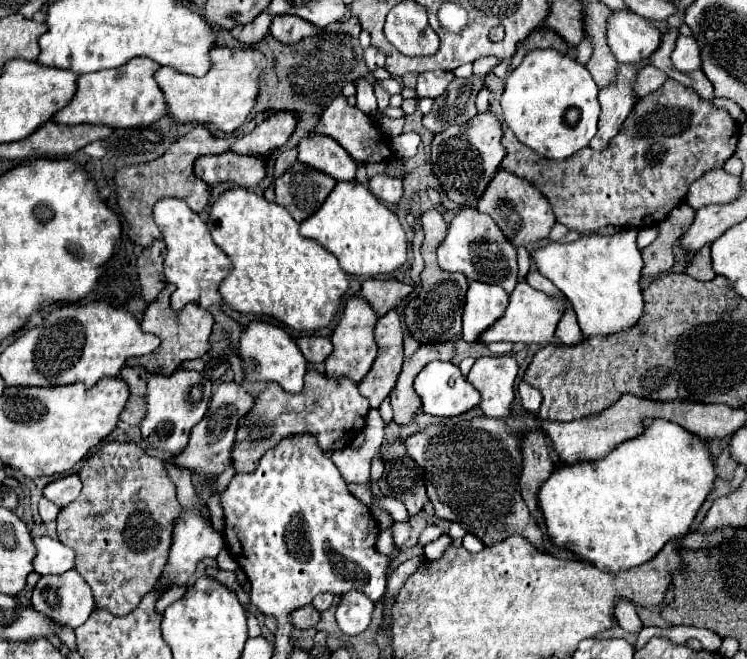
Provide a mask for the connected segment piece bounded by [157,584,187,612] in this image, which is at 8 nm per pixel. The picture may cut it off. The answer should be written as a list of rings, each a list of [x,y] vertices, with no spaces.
[[[175,584],[173,588],[169,588],[169,590],[161,596],[161,600],[157,602],[157,610],[163,612],[169,604],[173,604],[175,600],[179,600],[185,592],[187,592],[187,584]]]

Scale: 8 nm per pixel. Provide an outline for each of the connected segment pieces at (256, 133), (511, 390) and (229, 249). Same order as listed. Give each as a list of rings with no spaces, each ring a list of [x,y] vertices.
[[[275,112],[269,118],[263,120],[251,134],[241,136],[231,150],[237,154],[247,154],[247,156],[265,156],[273,152],[275,148],[281,148],[289,142],[291,134],[295,132],[297,126],[297,116],[291,112]]]
[[[513,356],[477,358],[467,380],[481,392],[481,410],[489,418],[507,418],[515,400],[519,366]]]
[[[231,188],[223,192],[211,206],[207,226],[213,236],[213,242],[233,262],[233,272],[219,286],[223,300],[233,310],[243,314],[269,316],[301,332],[317,332],[321,328],[327,328],[335,320],[341,308],[341,300],[349,290],[349,274],[341,270],[337,258],[331,252],[327,252],[315,240],[309,240],[299,234],[299,222],[295,222],[295,218],[285,208],[275,202],[267,202],[253,190]]]

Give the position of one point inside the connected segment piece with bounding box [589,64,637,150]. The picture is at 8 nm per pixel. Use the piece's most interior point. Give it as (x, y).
(617, 100)

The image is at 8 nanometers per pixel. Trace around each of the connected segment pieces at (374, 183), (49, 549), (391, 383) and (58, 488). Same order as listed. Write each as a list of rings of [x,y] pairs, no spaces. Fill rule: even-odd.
[[[377,174],[369,180],[369,190],[387,204],[399,204],[403,198],[403,182],[401,178],[389,174]]]
[[[49,536],[35,538],[37,556],[35,556],[35,572],[45,574],[65,574],[75,566],[75,550],[67,548],[59,540]]]
[[[396,309],[379,318],[375,326],[375,340],[379,346],[377,360],[367,374],[367,380],[359,384],[359,392],[369,400],[371,408],[379,408],[381,402],[395,388],[397,376],[403,365],[403,326]]]
[[[73,474],[73,476],[63,476],[63,478],[47,484],[43,490],[43,496],[47,500],[51,500],[53,504],[57,504],[59,508],[63,508],[63,506],[71,504],[79,496],[79,492],[81,492],[81,480],[77,474]]]

